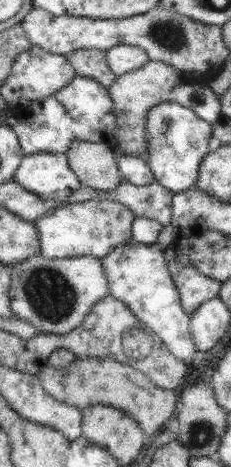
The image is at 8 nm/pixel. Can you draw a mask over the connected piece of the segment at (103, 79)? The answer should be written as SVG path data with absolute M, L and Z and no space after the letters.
M81 49L65 56L75 75L91 78L104 87L111 86L116 75L109 69L106 52L98 49Z

